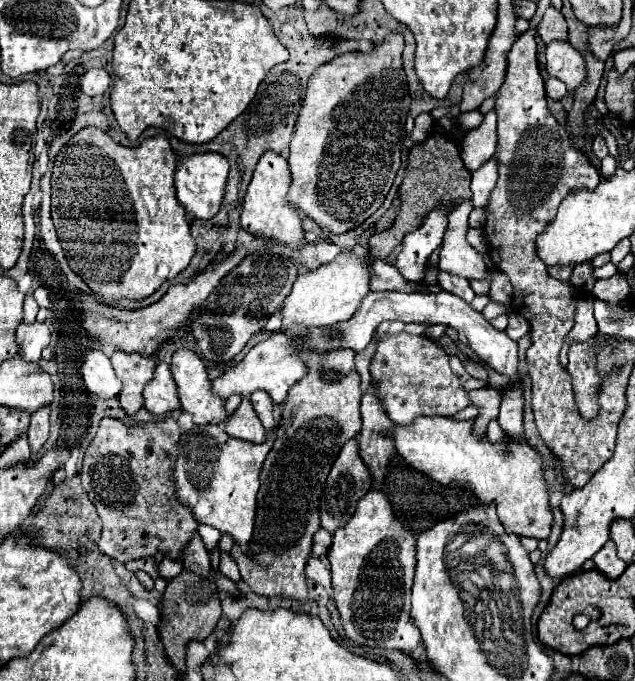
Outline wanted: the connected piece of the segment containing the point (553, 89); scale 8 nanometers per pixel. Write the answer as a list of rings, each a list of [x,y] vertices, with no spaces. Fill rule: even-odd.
[[[550,77],[545,84],[546,95],[553,99],[553,101],[561,101],[567,93],[569,93],[569,89],[563,85],[563,81],[559,81],[559,79]]]

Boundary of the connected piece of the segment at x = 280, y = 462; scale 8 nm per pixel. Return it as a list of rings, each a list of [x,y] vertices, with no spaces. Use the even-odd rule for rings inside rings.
[[[337,349],[325,355],[299,351],[299,357],[307,361],[307,375],[289,389],[287,399],[279,405],[279,427],[275,427],[275,441],[259,477],[261,487],[249,553],[243,553],[237,545],[231,547],[241,579],[257,595],[283,595],[301,605],[309,599],[305,565],[311,557],[313,535],[321,529],[319,497],[341,447],[361,429],[359,403],[363,391],[359,389],[353,355],[353,349]]]

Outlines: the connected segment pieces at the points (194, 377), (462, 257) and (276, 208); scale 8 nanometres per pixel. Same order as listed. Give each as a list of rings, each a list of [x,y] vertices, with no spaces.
[[[189,347],[173,353],[171,373],[177,385],[177,395],[183,411],[193,415],[193,423],[223,423],[227,419],[225,399],[211,393],[211,381],[203,359]]]
[[[465,201],[449,213],[447,231],[439,251],[439,269],[465,279],[483,279],[487,271],[485,253],[475,251],[467,241],[471,209],[473,203]]]
[[[275,151],[263,153],[245,193],[243,211],[241,211],[241,227],[249,233],[259,233],[261,237],[283,241],[285,245],[295,249],[303,245],[305,239],[303,239],[303,229],[301,229],[301,213],[287,201],[289,185],[291,185],[291,173],[287,169],[287,159],[283,159]]]

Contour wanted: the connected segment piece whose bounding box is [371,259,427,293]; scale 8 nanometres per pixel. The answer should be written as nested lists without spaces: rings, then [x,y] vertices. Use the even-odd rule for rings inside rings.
[[[375,259],[373,261],[373,277],[371,277],[371,291],[415,291],[415,293],[425,293],[427,285],[425,283],[411,283],[405,281],[403,275],[389,263]]]

